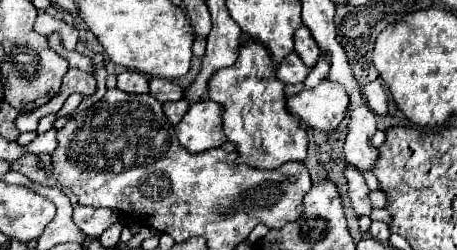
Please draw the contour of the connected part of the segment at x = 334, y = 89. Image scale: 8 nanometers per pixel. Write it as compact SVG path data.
M324 78L320 86L302 90L294 96L286 98L286 108L304 120L308 126L330 132L334 130L346 116L346 108L350 104L350 96L338 82L330 82Z

